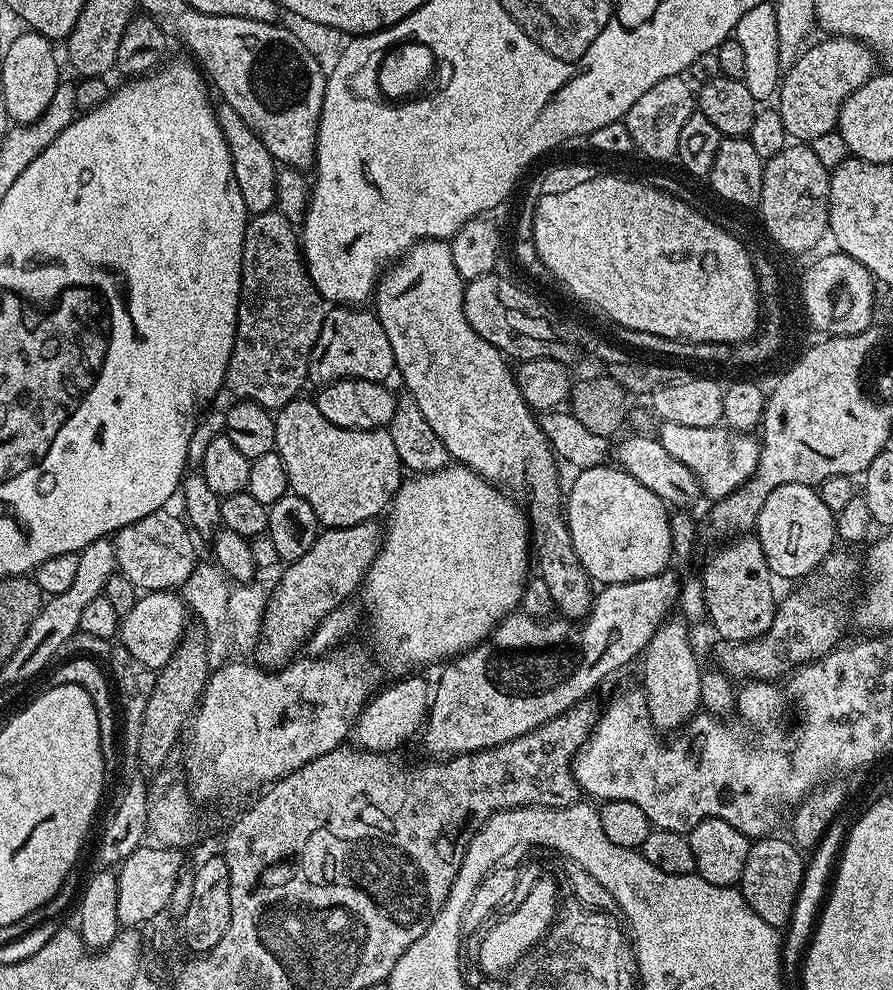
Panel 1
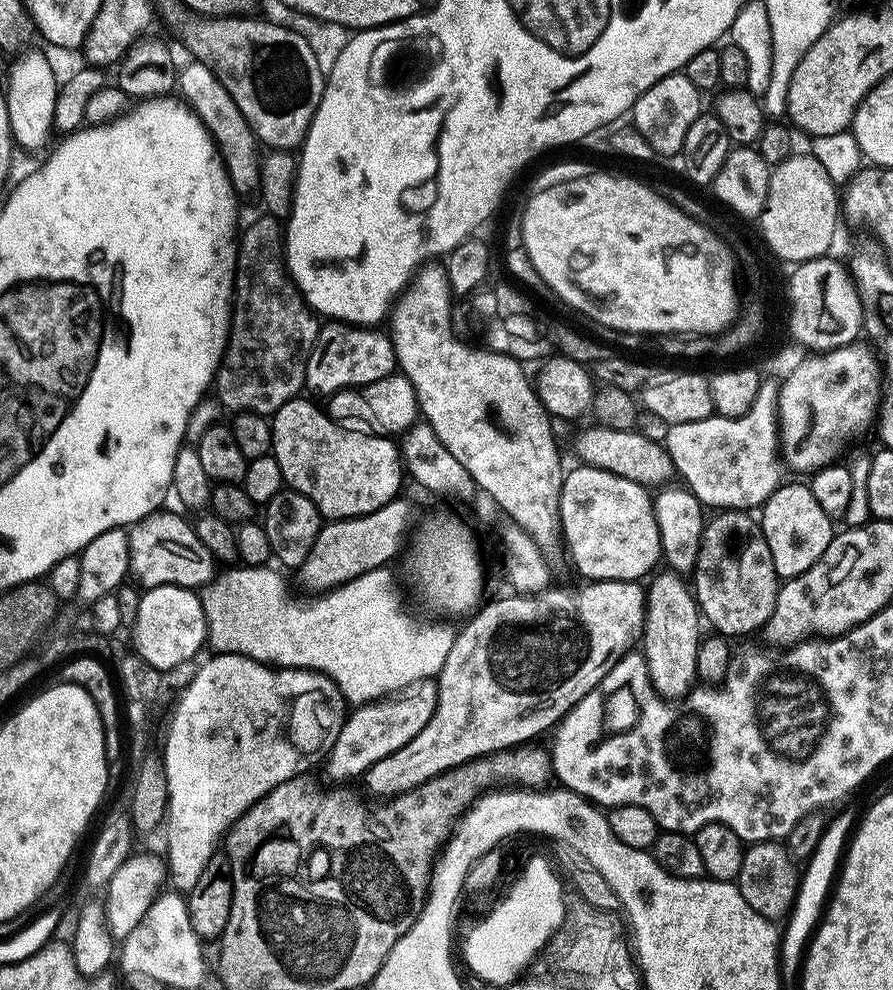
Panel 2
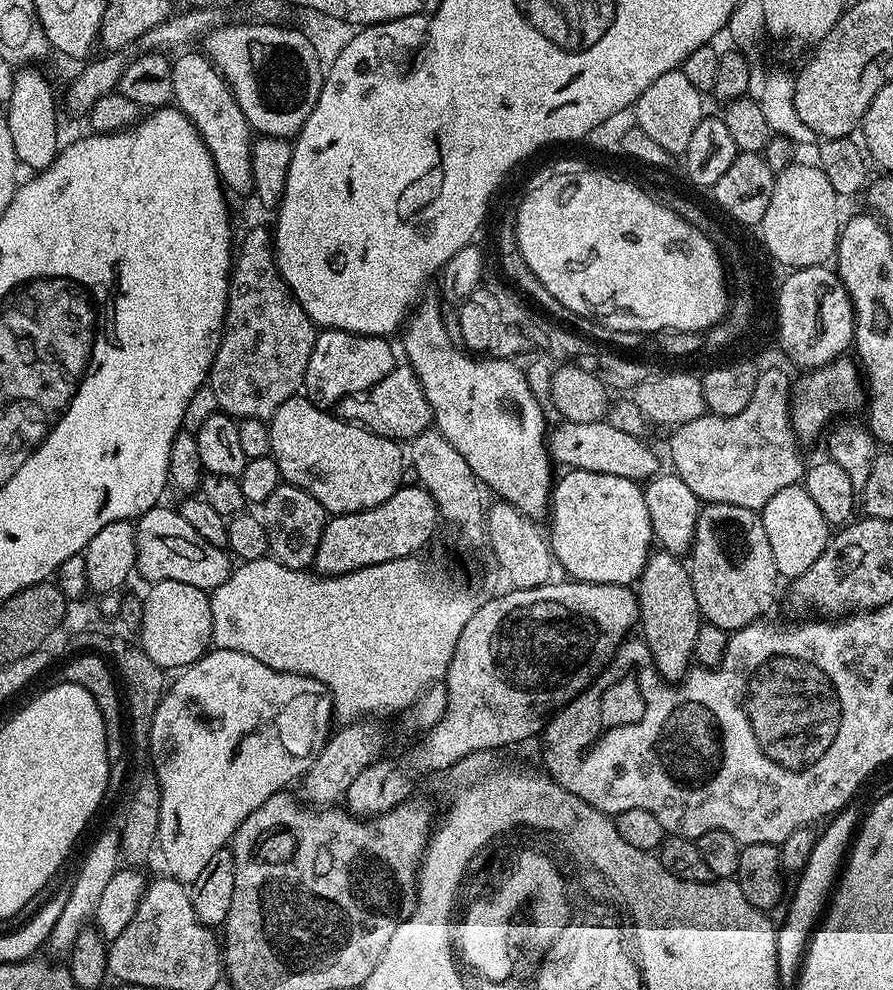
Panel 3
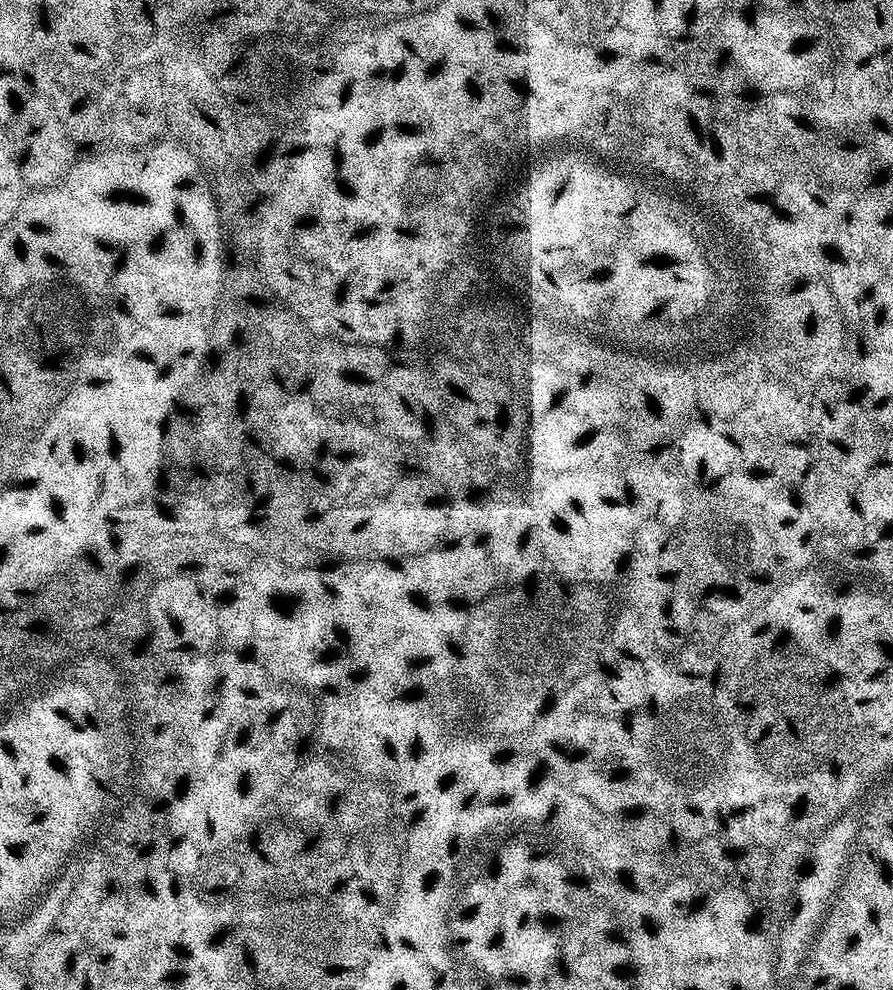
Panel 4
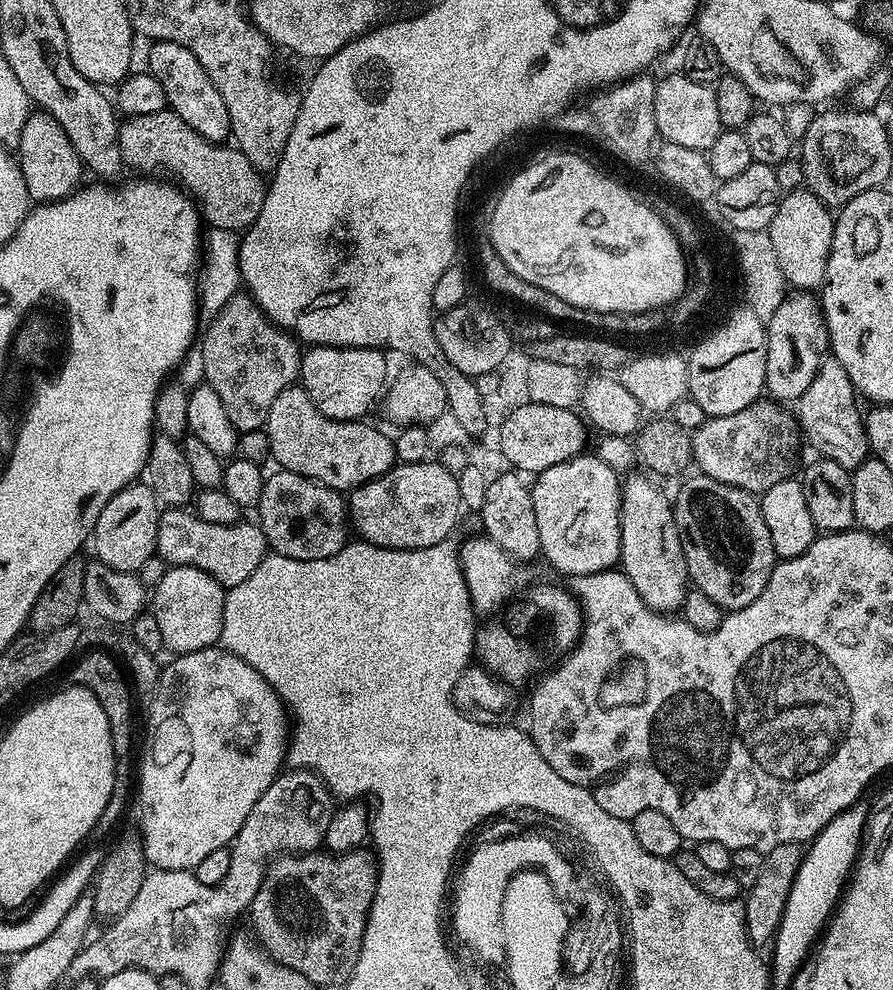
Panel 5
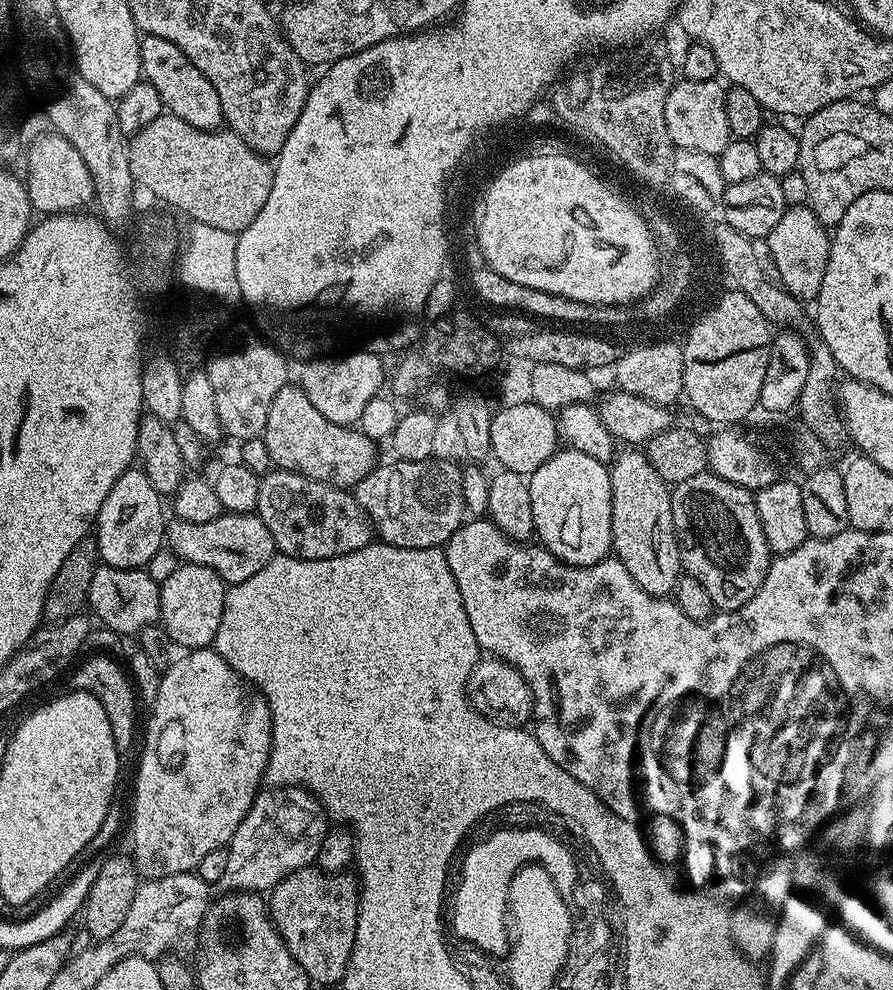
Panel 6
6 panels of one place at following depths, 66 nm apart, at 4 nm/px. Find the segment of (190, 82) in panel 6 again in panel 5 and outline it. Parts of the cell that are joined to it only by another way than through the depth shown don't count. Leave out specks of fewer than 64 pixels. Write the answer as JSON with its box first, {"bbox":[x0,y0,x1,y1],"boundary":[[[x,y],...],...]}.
{"bbox":[147,40,232,142],"boundary":[[[158,40],[151,45],[148,52],[147,71],[162,86],[168,99],[168,108],[172,109],[202,136],[211,142],[224,142],[231,137],[232,123],[230,114],[226,114],[226,102],[222,102],[222,94],[214,90],[214,82],[202,70],[202,62],[190,54],[186,46],[169,40]]]}

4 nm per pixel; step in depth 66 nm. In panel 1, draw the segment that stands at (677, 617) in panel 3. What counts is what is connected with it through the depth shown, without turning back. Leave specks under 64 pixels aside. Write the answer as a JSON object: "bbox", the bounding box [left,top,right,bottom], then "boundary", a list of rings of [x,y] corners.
{"bbox":[642,618,702,734],"boundary":[[[669,618],[650,638],[642,653],[644,660],[644,697],[650,710],[652,725],[661,733],[672,734],[684,727],[701,707],[700,674],[702,664],[696,661],[696,652],[688,641],[689,625],[680,618]]]}

